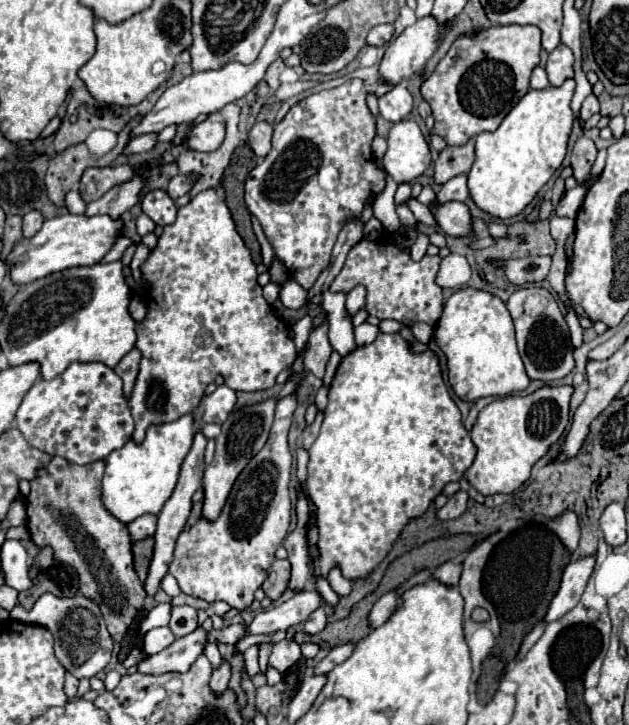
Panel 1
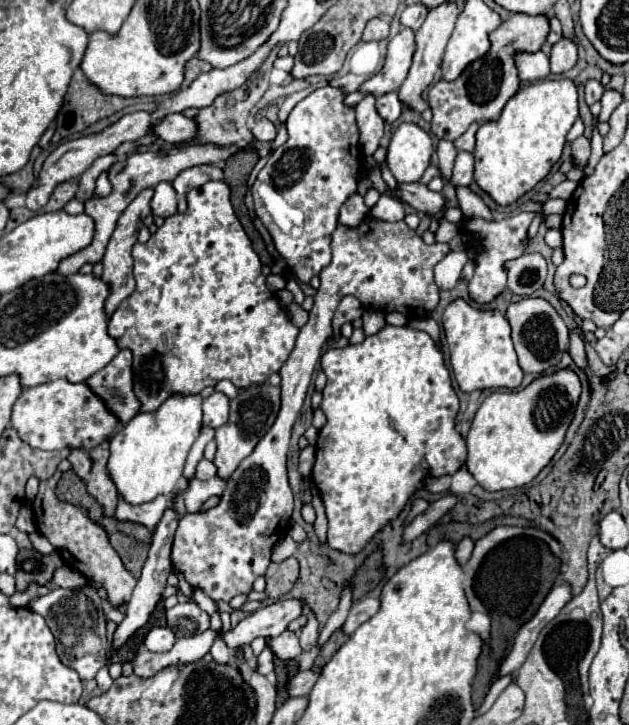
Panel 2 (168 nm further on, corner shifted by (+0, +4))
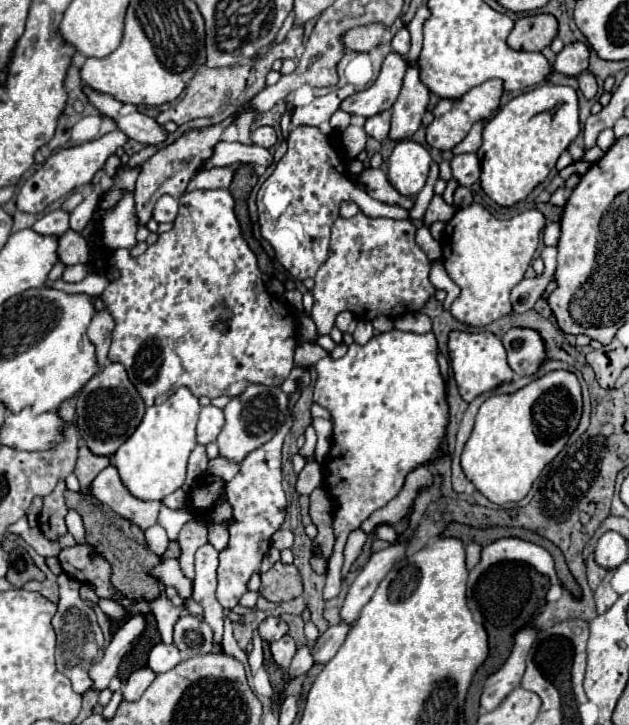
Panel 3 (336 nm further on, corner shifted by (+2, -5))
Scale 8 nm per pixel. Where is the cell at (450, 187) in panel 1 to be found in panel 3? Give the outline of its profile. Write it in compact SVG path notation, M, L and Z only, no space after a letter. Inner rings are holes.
M476 153L456 155L452 159L452 175L462 187L470 187L480 177L480 159Z

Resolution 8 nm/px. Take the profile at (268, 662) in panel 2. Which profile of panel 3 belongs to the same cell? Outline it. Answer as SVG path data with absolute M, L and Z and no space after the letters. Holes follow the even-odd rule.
M258 631L252 633L252 651L248 653L248 659L250 659L250 669L252 673L256 673L262 663L264 663L264 653L262 653L262 639L258 635Z

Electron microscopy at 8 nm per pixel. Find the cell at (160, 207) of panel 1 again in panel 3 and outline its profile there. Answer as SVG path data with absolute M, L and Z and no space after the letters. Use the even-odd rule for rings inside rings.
M162 195L156 203L156 209L154 209L154 219L158 223L166 223L166 221L174 221L178 215L178 199L170 197L170 195Z

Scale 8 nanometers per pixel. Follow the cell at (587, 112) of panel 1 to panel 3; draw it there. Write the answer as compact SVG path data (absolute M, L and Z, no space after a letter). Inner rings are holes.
M582 73L578 77L578 83L580 83L580 91L584 93L586 99L594 99L596 97L596 91L598 91L598 85L596 85L596 77L592 73Z

